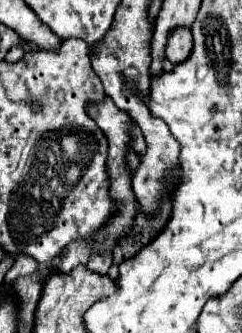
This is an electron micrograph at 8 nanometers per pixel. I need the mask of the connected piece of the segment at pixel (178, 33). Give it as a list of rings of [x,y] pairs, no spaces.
[[[176,28],[174,32],[170,32],[168,44],[166,44],[166,58],[172,64],[180,64],[190,56],[190,52],[192,52],[190,28]]]

